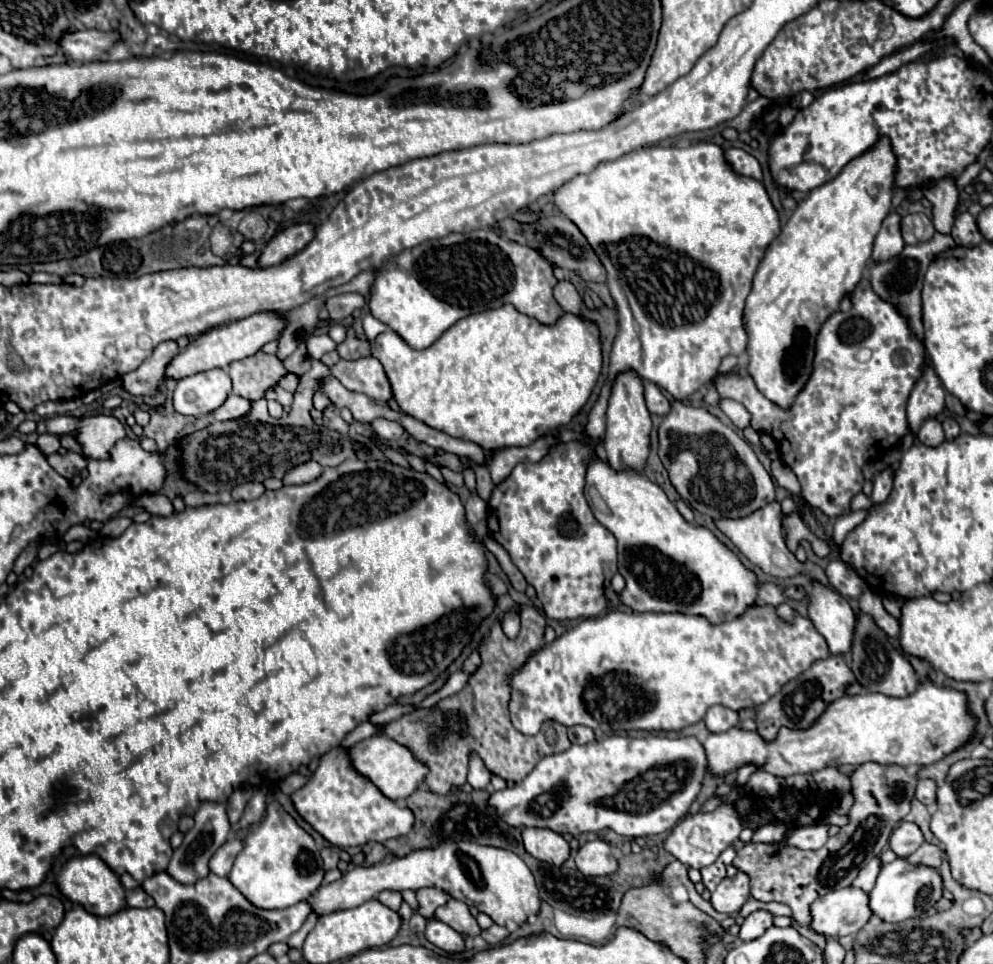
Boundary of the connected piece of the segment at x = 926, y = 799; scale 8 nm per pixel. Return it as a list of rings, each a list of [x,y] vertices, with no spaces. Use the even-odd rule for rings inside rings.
[[[921,779],[915,791],[917,799],[925,805],[935,805],[937,801],[937,783],[933,779]]]

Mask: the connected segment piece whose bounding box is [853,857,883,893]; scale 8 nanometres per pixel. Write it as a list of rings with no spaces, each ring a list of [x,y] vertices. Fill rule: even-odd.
[[[875,857],[873,861],[869,861],[869,865],[865,865],[865,867],[859,871],[859,875],[857,875],[857,879],[853,881],[853,885],[869,893],[869,891],[873,889],[873,885],[875,885],[875,879],[877,879],[881,867],[883,867],[883,865],[881,865],[881,859]]]

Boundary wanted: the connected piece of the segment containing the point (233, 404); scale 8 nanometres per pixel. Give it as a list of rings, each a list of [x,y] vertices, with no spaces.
[[[229,395],[229,399],[217,411],[213,411],[213,417],[217,421],[235,421],[245,413],[249,413],[249,409],[251,409],[249,399],[243,399],[239,395]]]

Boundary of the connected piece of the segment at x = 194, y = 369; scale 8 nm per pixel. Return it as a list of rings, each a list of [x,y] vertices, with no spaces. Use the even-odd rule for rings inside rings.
[[[259,311],[259,313],[253,313],[245,319],[213,327],[211,331],[193,339],[185,349],[181,349],[181,353],[167,365],[167,377],[183,379],[183,377],[189,377],[189,375],[195,375],[195,373],[201,373],[201,371],[209,371],[209,369],[215,369],[215,367],[227,369],[229,363],[233,363],[237,359],[251,357],[265,343],[279,339],[285,325],[287,325],[287,319],[283,317],[281,311]]]

